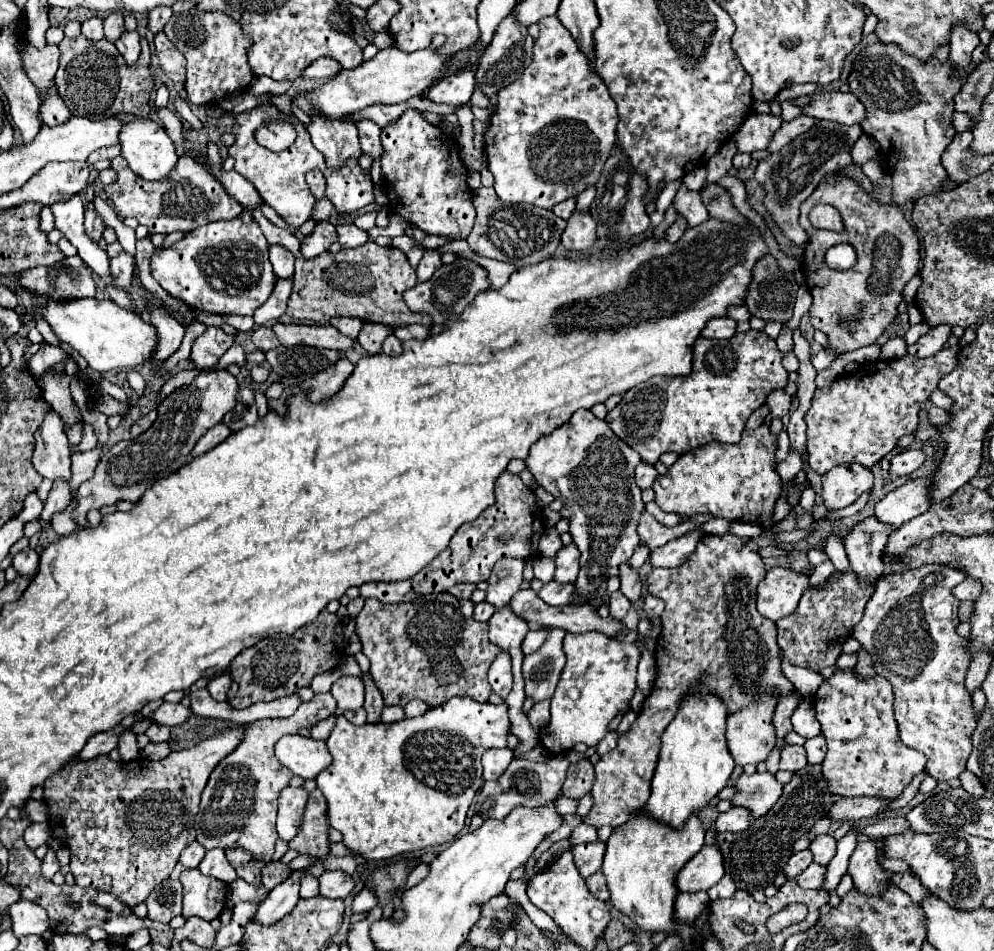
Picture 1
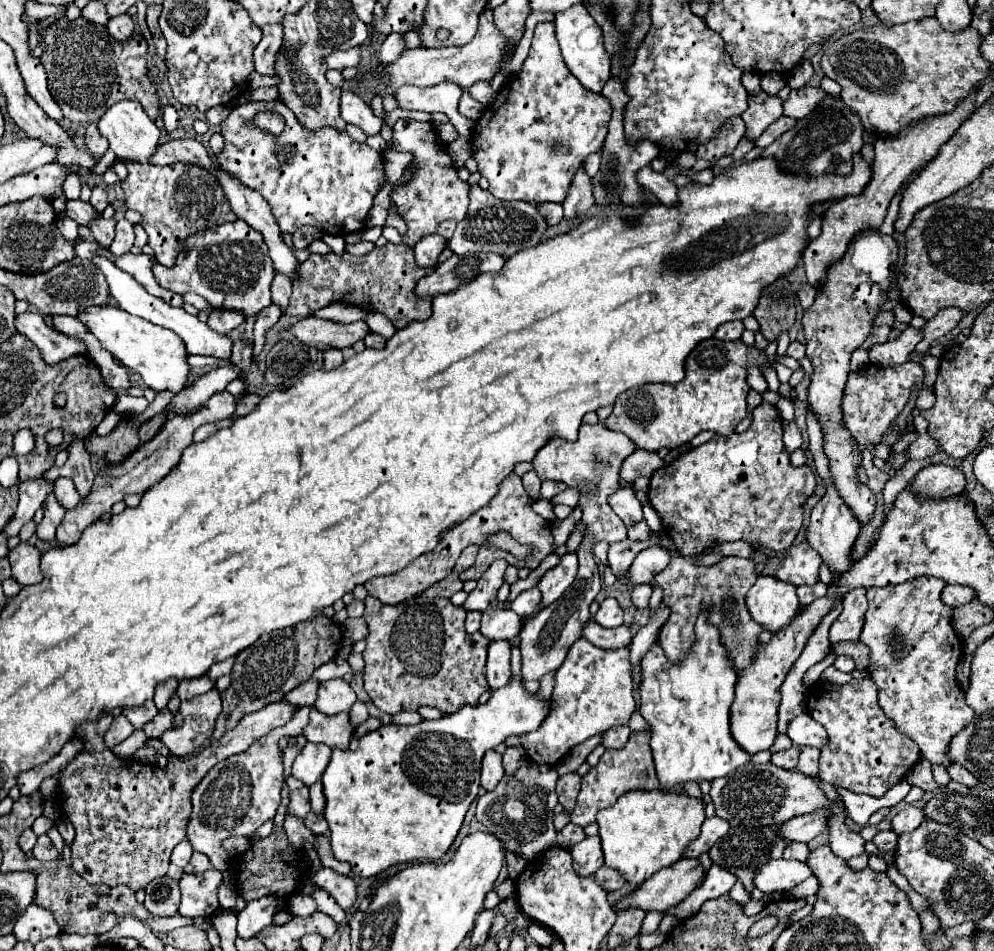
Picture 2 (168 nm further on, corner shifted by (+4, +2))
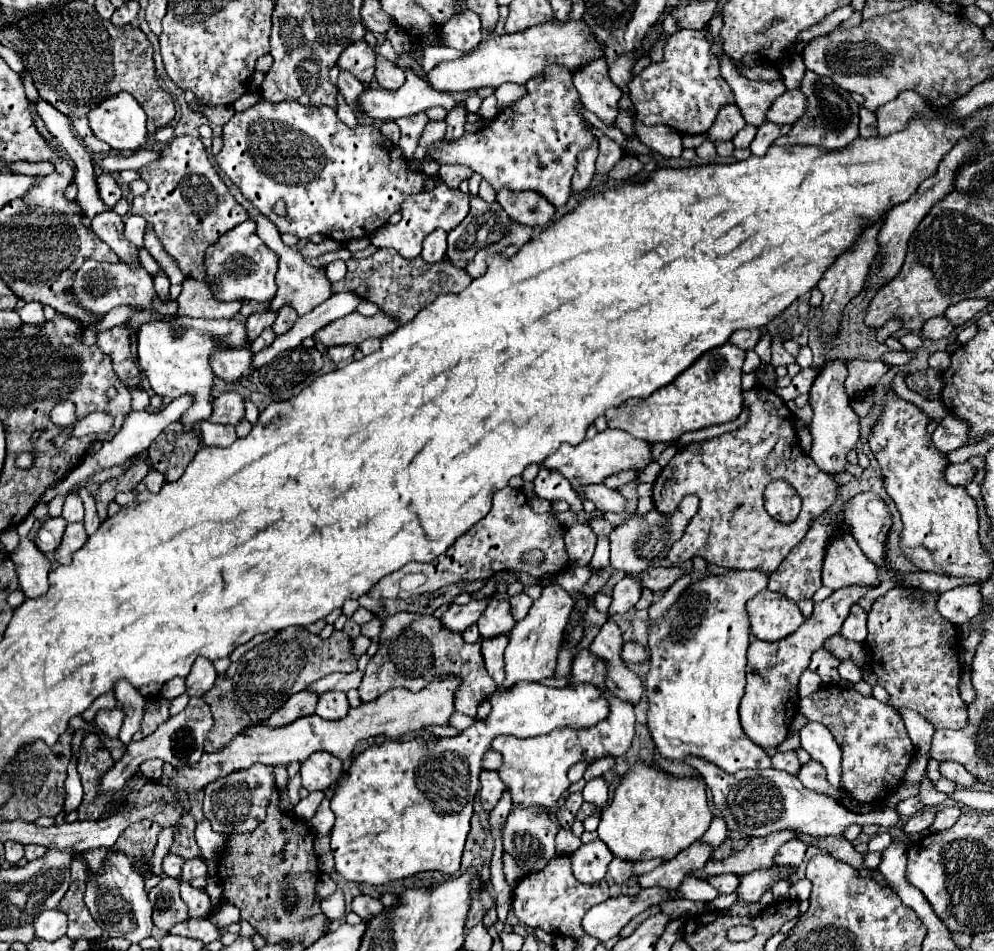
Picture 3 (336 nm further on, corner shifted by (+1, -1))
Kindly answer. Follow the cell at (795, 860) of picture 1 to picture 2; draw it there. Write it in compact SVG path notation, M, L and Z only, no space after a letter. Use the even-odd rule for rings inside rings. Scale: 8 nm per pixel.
M790 843L784 849L784 859L798 859L798 861L806 861L808 859L808 845L806 843Z

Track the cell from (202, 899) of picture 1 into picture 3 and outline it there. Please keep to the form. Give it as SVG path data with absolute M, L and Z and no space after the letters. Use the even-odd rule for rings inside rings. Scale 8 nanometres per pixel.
M181 882L181 898L189 908L189 918L205 918L211 912L211 898L207 890L193 888L187 882Z

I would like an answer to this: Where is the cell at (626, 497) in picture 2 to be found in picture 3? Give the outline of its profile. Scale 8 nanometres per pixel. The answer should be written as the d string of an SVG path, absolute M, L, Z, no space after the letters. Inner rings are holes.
M597 484L597 486L581 486L577 490L583 490L587 500L591 500L597 510L601 510L603 514L605 512L615 512L615 514L621 514L625 512L627 508L627 498L623 498L619 492L607 488L605 484Z

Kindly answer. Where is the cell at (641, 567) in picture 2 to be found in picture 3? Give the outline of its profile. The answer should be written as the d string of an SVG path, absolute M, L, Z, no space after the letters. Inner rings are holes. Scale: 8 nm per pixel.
M631 574L621 578L613 588L613 602L609 614L625 614L629 608L633 608L641 598L641 590L643 590L643 582L639 578Z

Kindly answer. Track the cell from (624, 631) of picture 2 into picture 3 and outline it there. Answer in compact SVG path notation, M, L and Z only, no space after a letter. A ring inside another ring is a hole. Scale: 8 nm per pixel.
M625 642L621 648L623 662L643 662L645 660L645 648L639 642Z

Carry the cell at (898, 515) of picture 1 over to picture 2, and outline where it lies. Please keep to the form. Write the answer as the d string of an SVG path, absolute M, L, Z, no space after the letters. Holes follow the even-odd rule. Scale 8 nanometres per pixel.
M938 463L924 467L908 487L922 499L946 499L964 493L966 477L958 467Z

